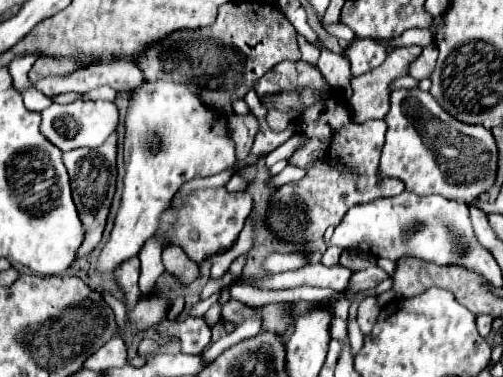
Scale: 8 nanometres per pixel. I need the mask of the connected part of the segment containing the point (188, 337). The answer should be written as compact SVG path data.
M187 317L184 321L168 321L156 327L160 337L178 339L182 345L182 353L186 355L202 355L202 351L210 343L210 327L203 318Z

